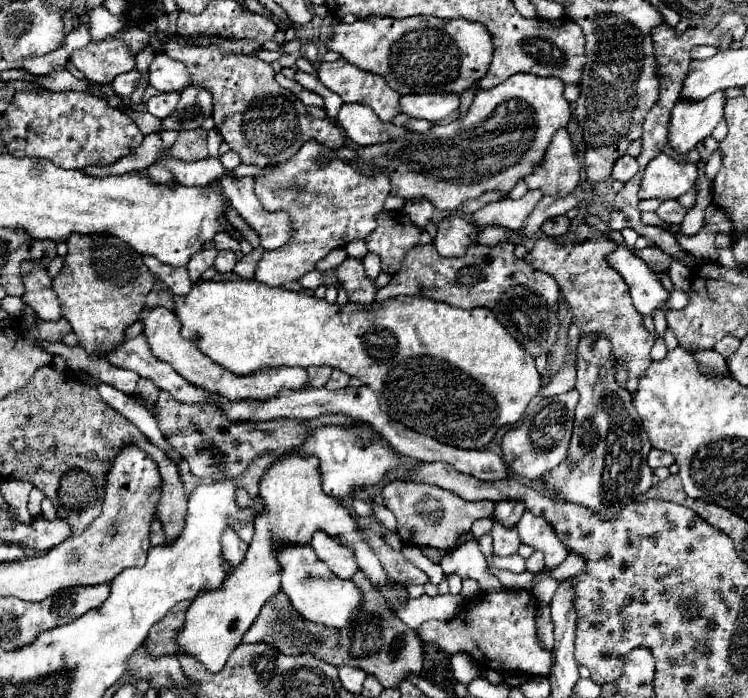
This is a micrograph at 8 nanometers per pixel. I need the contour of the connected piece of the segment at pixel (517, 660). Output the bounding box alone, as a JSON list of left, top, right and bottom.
[417,591,553,677]

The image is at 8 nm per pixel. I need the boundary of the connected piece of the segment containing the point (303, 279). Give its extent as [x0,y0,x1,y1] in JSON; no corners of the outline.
[297,269,321,289]

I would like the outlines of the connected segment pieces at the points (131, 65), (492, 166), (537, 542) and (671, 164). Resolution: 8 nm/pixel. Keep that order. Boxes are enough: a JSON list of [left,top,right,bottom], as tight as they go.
[[69,37,135,83],[349,73,571,215],[517,511,569,567],[639,153,697,199]]

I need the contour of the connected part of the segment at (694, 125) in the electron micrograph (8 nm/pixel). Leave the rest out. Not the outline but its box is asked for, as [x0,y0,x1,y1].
[669,93,723,155]

